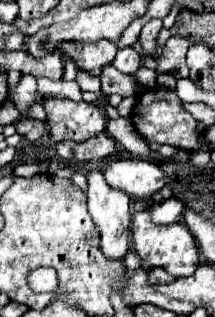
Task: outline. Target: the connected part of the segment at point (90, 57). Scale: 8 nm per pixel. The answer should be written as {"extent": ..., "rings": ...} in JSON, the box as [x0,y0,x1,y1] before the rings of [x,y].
{"extent":[60,40,116,76],"rings":[[[100,40],[98,44],[60,44],[60,50],[72,58],[72,62],[86,70],[92,76],[100,76],[102,66],[108,66],[114,62],[116,56],[116,44],[110,44],[110,40]]]}

